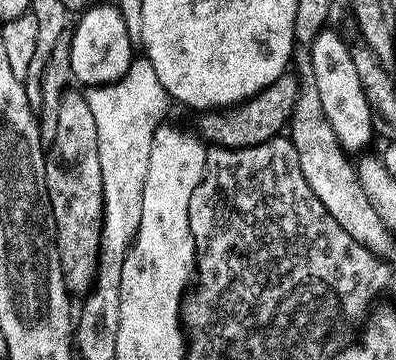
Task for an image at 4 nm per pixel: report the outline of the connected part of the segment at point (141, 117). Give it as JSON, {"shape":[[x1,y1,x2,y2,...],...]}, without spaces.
{"shape":[[144,56,135,57,123,78,103,86,89,87,85,91,86,103,96,120,96,130,106,126,106,136,120,136,120,132,134,132,134,122,154,122,161,125,172,107,172,99,160,82,156,70]]}

